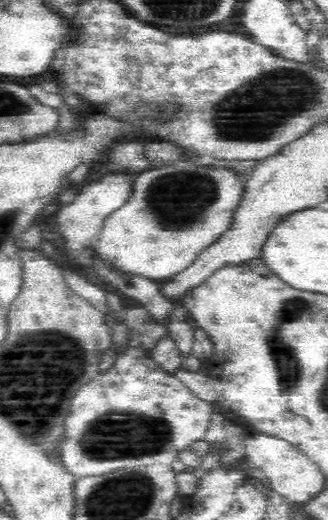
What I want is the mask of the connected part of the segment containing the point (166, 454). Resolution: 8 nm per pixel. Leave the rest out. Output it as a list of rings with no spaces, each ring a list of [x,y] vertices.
[[[103,305],[98,309],[105,313],[111,326],[120,324],[126,334],[120,354],[117,355],[115,363],[107,371],[103,371],[99,377],[86,383],[75,393],[72,399],[70,413],[65,419],[68,427],[68,437],[63,447],[61,447],[61,460],[67,469],[71,470],[78,478],[99,477],[107,475],[109,472],[119,471],[119,469],[136,470],[141,467],[170,467],[176,460],[176,455],[181,450],[187,450],[195,441],[205,439],[209,427],[211,427],[211,417],[215,415],[216,403],[200,399],[187,388],[183,382],[159,364],[159,369],[147,369],[145,367],[145,348],[141,333],[129,324],[125,324],[123,317],[117,317],[117,313]]]

